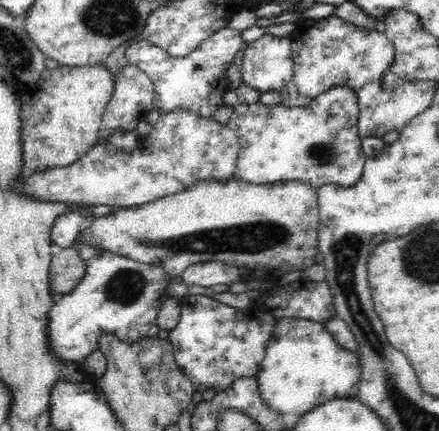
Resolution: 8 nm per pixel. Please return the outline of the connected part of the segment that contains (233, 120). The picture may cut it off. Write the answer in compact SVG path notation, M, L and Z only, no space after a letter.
M338 86L324 91L312 99L306 107L286 107L284 104L268 106L263 103L235 105L227 124L235 131L240 149L235 165L234 177L241 181L266 185L278 182L300 181L317 189L326 184L348 187L362 175L366 154L362 151L357 121L359 103L355 91Z

